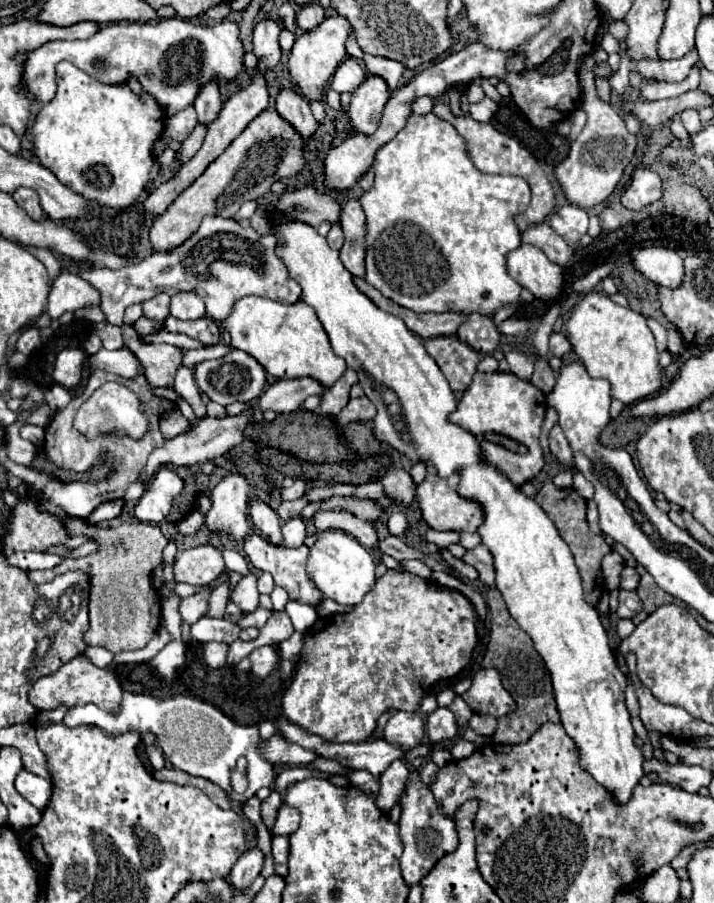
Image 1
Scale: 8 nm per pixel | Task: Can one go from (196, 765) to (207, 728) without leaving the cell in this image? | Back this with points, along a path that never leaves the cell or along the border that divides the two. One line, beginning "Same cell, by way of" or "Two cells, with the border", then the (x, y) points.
Same cell, by way of (200, 745)

